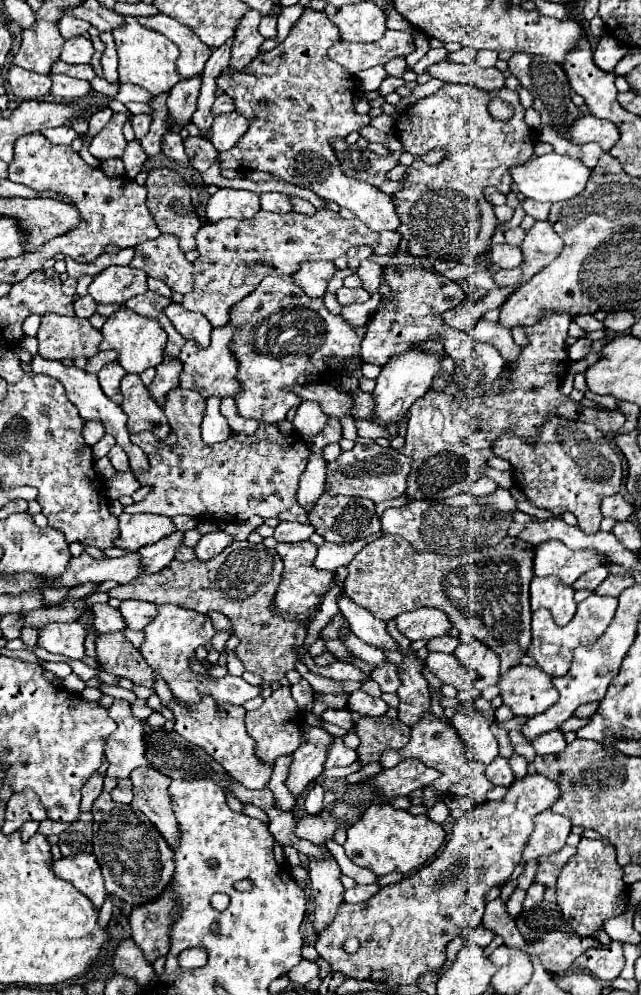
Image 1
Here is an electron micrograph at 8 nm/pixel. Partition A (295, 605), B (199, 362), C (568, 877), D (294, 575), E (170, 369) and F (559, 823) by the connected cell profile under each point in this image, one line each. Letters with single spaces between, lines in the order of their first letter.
A D
B
C
E
F

